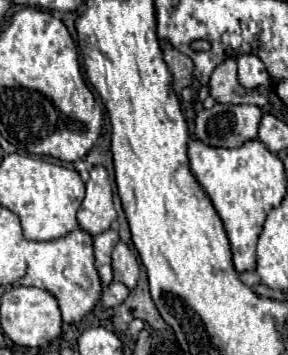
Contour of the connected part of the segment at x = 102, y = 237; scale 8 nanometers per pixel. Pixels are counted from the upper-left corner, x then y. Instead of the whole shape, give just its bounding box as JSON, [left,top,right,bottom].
[95,228,119,286]

